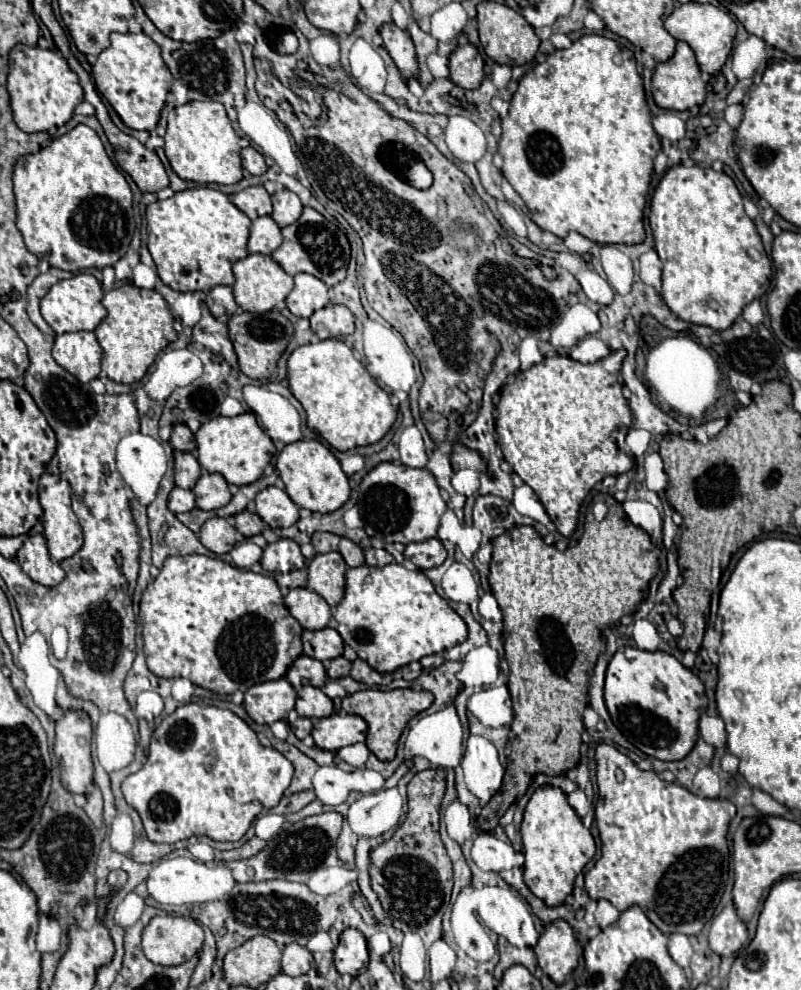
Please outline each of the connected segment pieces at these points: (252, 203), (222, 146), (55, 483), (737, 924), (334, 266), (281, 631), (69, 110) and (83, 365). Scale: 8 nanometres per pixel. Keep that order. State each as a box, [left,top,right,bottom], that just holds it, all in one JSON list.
[[232,186,272,220],[164,102,244,184],[38,474,84,562],[708,904,748,956],[272,208,350,286],[139,554,302,694],[8,44,84,132],[52,332,102,382]]

